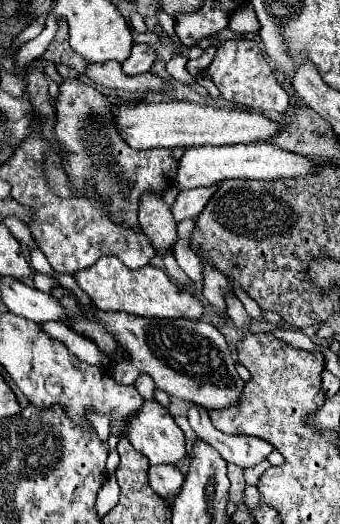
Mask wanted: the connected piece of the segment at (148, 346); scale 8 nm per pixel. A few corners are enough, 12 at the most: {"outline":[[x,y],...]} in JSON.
{"outline":[[97,317],[131,351],[109,369],[207,409],[245,383],[211,323]]}

